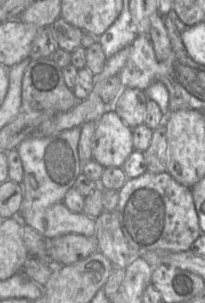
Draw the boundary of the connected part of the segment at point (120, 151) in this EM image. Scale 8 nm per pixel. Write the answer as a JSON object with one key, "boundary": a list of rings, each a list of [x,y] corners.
{"boundary":[[[106,111],[92,137],[93,159],[104,168],[122,167],[133,150],[132,129],[115,111]]]}

